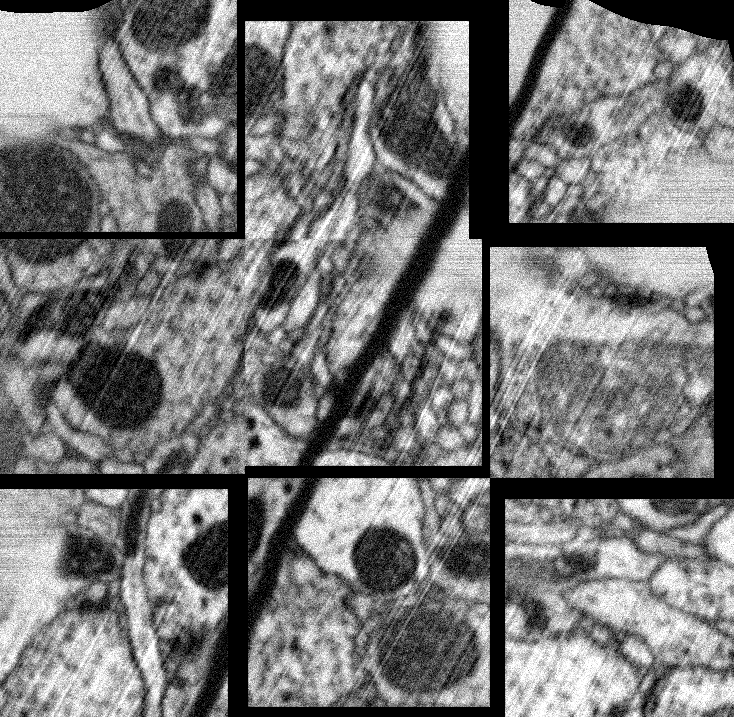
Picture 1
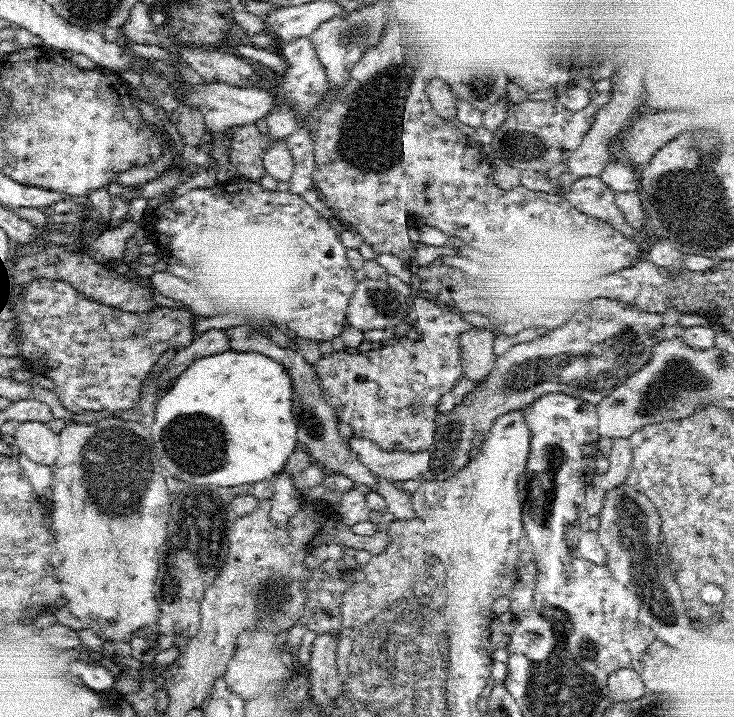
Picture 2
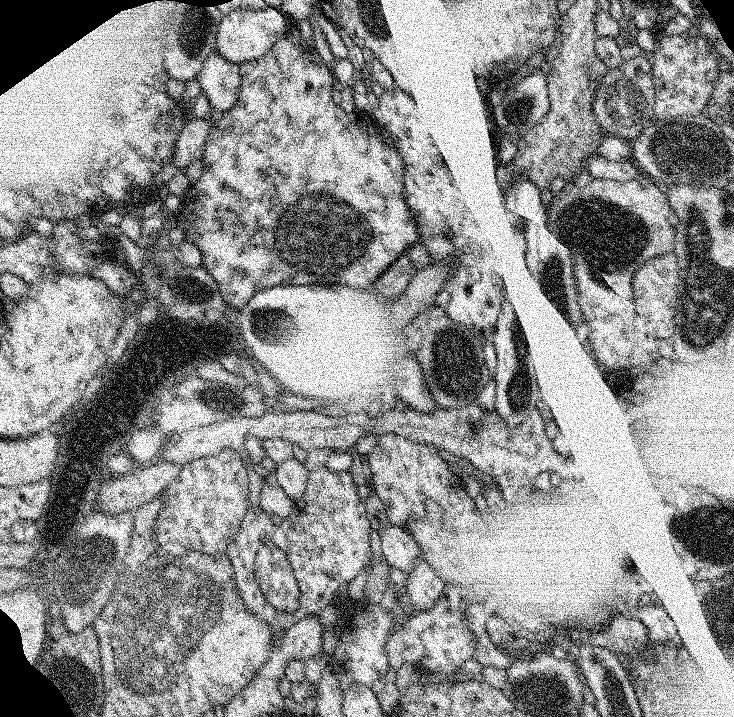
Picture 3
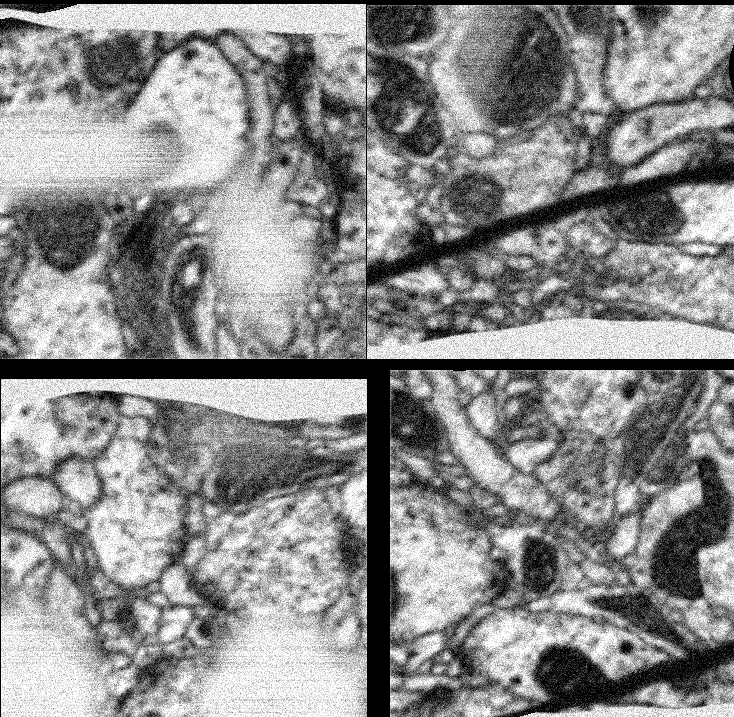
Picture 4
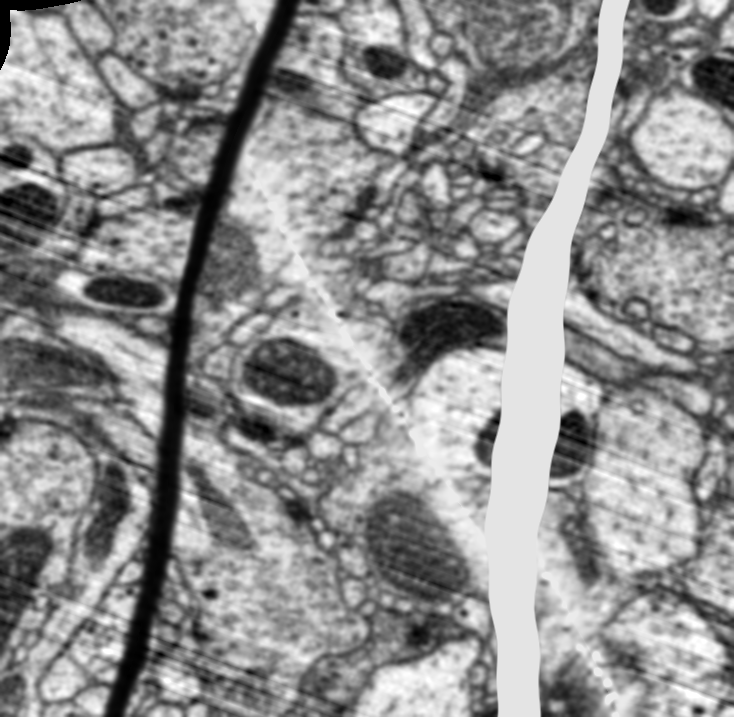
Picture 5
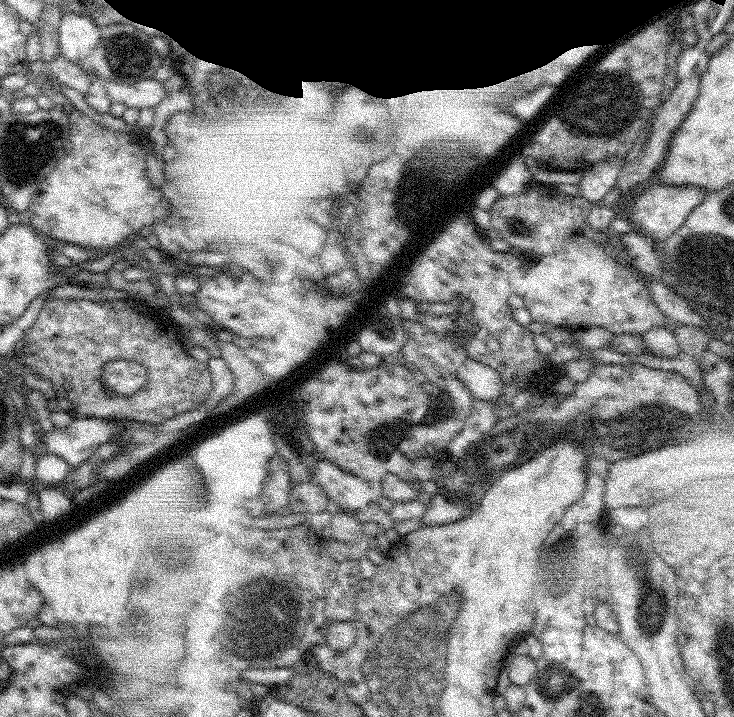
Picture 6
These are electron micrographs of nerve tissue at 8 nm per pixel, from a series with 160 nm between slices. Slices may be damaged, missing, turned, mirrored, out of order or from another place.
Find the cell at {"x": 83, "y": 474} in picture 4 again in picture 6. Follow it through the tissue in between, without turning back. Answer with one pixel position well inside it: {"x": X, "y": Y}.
{"x": 485, "y": 384}

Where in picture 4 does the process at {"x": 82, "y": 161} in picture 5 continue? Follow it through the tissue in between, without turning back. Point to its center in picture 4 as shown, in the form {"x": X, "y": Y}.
{"x": 642, "y": 133}

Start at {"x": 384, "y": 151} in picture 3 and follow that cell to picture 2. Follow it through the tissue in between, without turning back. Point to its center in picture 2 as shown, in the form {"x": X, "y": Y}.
{"x": 99, "y": 357}

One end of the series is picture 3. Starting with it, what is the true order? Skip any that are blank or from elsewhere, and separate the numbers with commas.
3, 4, 1, 2, 6, 5

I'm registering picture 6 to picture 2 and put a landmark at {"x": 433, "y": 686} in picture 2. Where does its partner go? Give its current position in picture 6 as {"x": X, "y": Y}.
{"x": 434, "y": 696}

